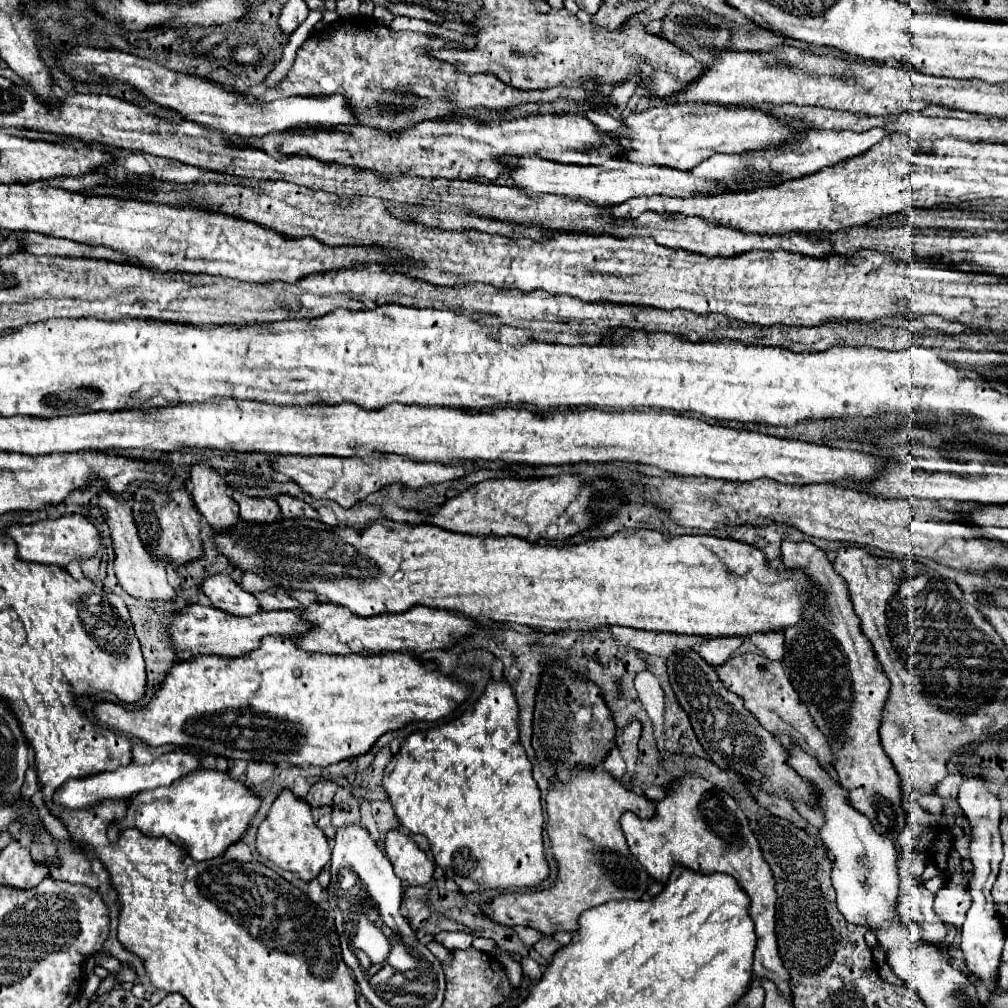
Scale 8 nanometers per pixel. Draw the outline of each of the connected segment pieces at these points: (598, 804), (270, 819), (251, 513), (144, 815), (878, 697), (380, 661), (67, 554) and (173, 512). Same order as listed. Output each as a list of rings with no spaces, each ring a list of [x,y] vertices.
[[[580,768],[576,776],[572,776],[568,782],[554,782],[548,788],[546,794],[546,812],[548,812],[548,824],[546,832],[550,838],[550,848],[554,854],[554,860],[558,864],[558,878],[556,882],[542,890],[542,892],[524,892],[524,894],[498,894],[486,904],[486,916],[498,924],[506,926],[530,926],[536,928],[542,934],[550,934],[556,930],[570,930],[574,932],[578,928],[578,916],[592,908],[600,906],[610,900],[640,900],[646,894],[646,888],[650,884],[650,876],[642,868],[642,864],[630,854],[626,846],[626,838],[620,828],[620,816],[622,812],[632,810],[636,814],[652,814],[654,802],[648,800],[644,794],[636,794],[628,790],[620,780],[616,780],[610,772],[602,768]]]
[[[284,788],[272,802],[266,820],[258,828],[256,848],[266,860],[274,862],[276,866],[298,874],[302,880],[312,880],[328,864],[332,844],[326,838],[326,834],[314,824],[312,806],[308,806],[306,800],[294,796],[292,790]]]
[[[240,490],[232,492],[232,498],[238,502],[240,506],[240,518],[248,520],[280,520],[280,506],[274,498],[266,496],[266,498],[252,498]]]
[[[198,768],[170,786],[146,790],[128,798],[126,816],[108,826],[108,840],[118,842],[122,830],[138,828],[146,836],[170,838],[194,860],[210,860],[240,840],[258,806],[258,798],[244,784],[230,780],[226,772]]]
[[[786,538],[782,542],[782,562],[786,568],[790,568],[790,566],[804,568],[808,572],[808,576],[824,592],[824,604],[818,604],[818,606],[810,604],[804,612],[804,620],[800,624],[784,630],[784,636],[786,636],[784,666],[790,672],[792,684],[796,688],[800,700],[806,702],[816,726],[828,738],[828,744],[834,754],[834,770],[838,774],[838,782],[850,792],[850,804],[858,812],[868,816],[872,826],[880,834],[896,840],[900,836],[900,832],[906,828],[908,814],[902,808],[900,776],[894,770],[894,764],[890,762],[890,758],[886,756],[886,752],[880,744],[880,734],[878,734],[880,724],[882,724],[882,712],[884,712],[888,692],[890,692],[890,684],[888,684],[884,672],[880,672],[880,664],[876,664],[872,644],[860,632],[860,620],[852,610],[846,582],[834,572],[834,566],[826,558],[824,550],[820,550],[812,542],[792,542],[790,538]]]
[[[266,636],[260,646],[244,656],[218,658],[194,656],[176,662],[166,674],[148,706],[128,710],[116,702],[98,702],[94,716],[124,734],[138,738],[148,746],[188,746],[196,752],[212,752],[230,760],[288,762],[292,766],[330,766],[344,758],[360,756],[390,730],[408,722],[434,722],[448,716],[468,698],[468,688],[440,672],[428,672],[414,654],[380,652],[380,654],[322,654],[304,652],[294,646],[292,638]]]
[[[64,514],[56,520],[40,520],[28,526],[12,526],[8,528],[8,536],[18,544],[18,556],[28,562],[40,564],[58,564],[66,566],[72,560],[84,560],[96,556],[102,546],[102,538],[98,528],[82,514]]]
[[[184,486],[172,492],[160,492],[152,488],[138,490],[134,494],[134,520],[140,528],[140,538],[148,544],[148,548],[152,548],[154,556],[176,564],[186,564],[202,554],[200,514]]]

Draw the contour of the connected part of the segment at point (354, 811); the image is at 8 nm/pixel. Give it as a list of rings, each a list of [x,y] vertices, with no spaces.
[[[338,788],[332,804],[332,824],[344,826],[344,824],[360,824],[360,810],[358,810],[358,800],[352,796],[348,788]]]

